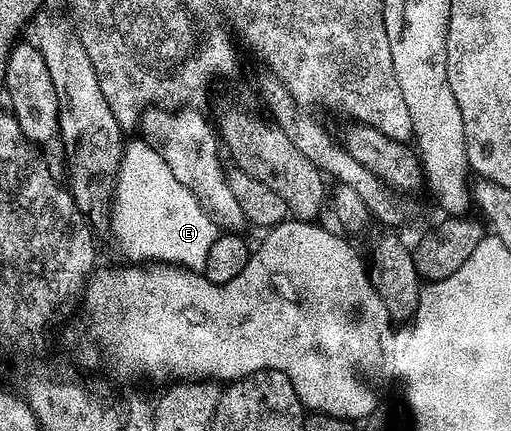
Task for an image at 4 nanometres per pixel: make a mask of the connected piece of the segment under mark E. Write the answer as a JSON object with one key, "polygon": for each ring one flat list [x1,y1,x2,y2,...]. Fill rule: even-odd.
{"polygon":[[130,142,121,156,108,230,113,230,117,247,130,264,180,265,188,272,200,272,219,229,191,191,167,169,167,161,149,143,136,142]]}

